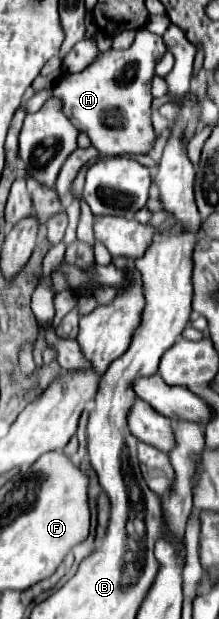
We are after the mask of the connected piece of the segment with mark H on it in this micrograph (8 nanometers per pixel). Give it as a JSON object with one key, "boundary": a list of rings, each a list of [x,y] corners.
{"boundary":[[[142,27],[136,31],[136,39],[132,47],[124,51],[116,51],[116,49],[104,51],[84,71],[64,73],[60,81],[52,87],[52,97],[58,97],[62,101],[62,111],[66,113],[66,117],[70,117],[70,121],[78,127],[80,133],[86,133],[90,137],[92,147],[96,147],[100,155],[106,155],[106,157],[136,155],[136,153],[148,153],[148,149],[152,149],[156,135],[150,121],[150,103],[152,103],[150,83],[154,77],[154,65],[164,53],[166,53],[166,45],[162,37]]]}

